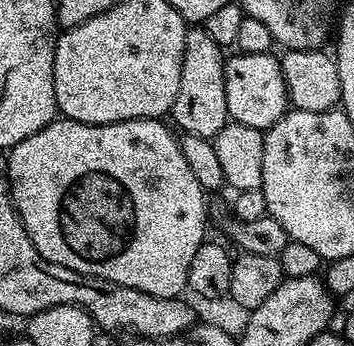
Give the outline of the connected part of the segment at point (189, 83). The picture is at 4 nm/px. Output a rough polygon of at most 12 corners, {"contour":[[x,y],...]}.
{"contour":[[204,26],[185,33],[171,120],[212,140],[230,123],[226,53]]}

